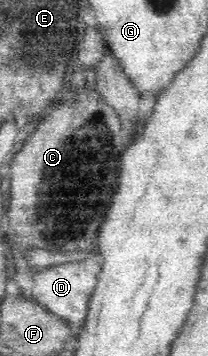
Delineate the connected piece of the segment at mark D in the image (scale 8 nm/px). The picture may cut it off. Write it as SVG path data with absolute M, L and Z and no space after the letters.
M97 254L91 255L89 258L49 265L34 274L31 296L49 312L65 320L68 326L73 326L75 330L72 331L72 334L77 334L77 330L81 328L83 318L87 314L87 298L91 296L91 290L95 288L99 269L100 261Z

